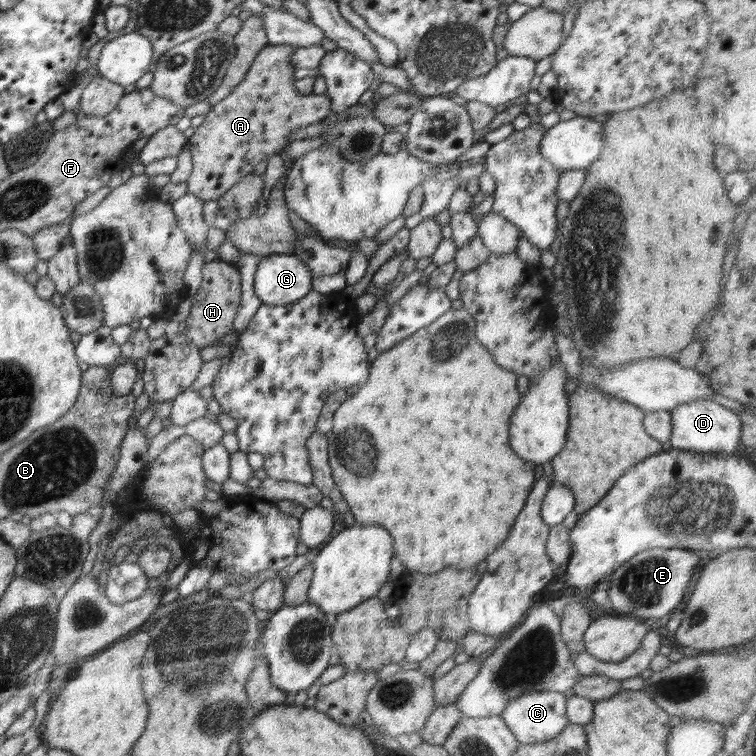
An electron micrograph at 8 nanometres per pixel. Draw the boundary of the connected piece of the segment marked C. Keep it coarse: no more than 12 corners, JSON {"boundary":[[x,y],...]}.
{"boundary":[[530,691],[499,715],[521,745],[568,726],[563,692]]}

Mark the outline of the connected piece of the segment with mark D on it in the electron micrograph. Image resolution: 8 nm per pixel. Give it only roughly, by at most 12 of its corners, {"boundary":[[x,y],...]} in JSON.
{"boundary":[[710,399],[670,411],[668,444],[698,453],[744,449],[739,414]]}

